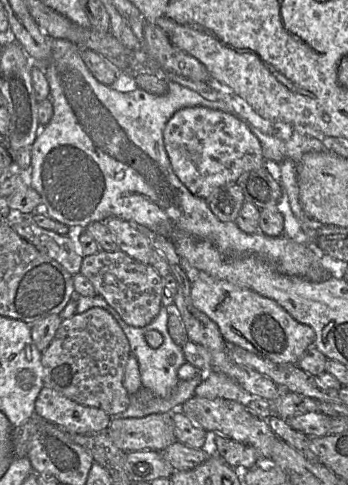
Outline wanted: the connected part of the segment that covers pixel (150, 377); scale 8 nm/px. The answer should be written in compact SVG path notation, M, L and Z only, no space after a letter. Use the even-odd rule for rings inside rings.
M98 294L94 297L76 296L76 303L76 314L84 313L92 308L102 308L113 316L129 342L131 355L134 355L137 359L142 387L153 392L155 397L168 398L179 382L177 378L178 369L186 363L181 347L173 342L167 331L167 322L171 308L162 306L158 315L151 323L142 328L136 328L126 324L119 314ZM149 331L157 331L162 335L163 341L159 347L151 348L147 344L145 336Z

